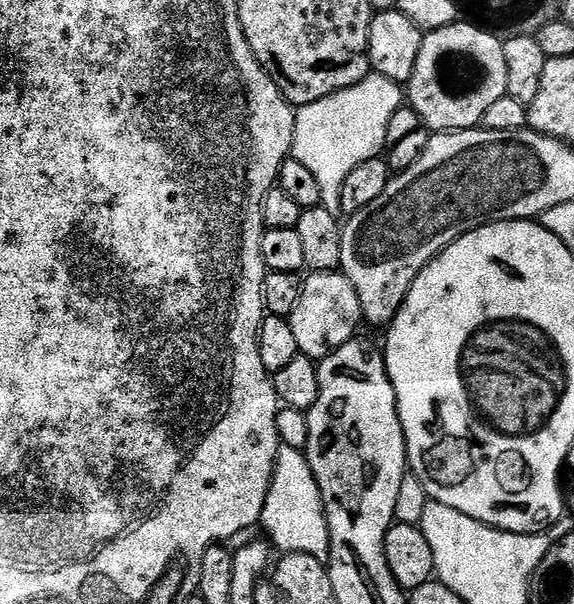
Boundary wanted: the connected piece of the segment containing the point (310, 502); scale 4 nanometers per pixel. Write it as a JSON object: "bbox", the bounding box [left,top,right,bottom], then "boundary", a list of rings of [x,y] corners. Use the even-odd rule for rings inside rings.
{"bbox":[261,443,331,562],"boundary":[[[280,443],[275,473],[265,498],[261,528],[267,531],[266,539],[278,551],[280,548],[280,553],[301,552],[324,562],[331,559],[331,539],[323,495],[306,455],[292,446]]]}

